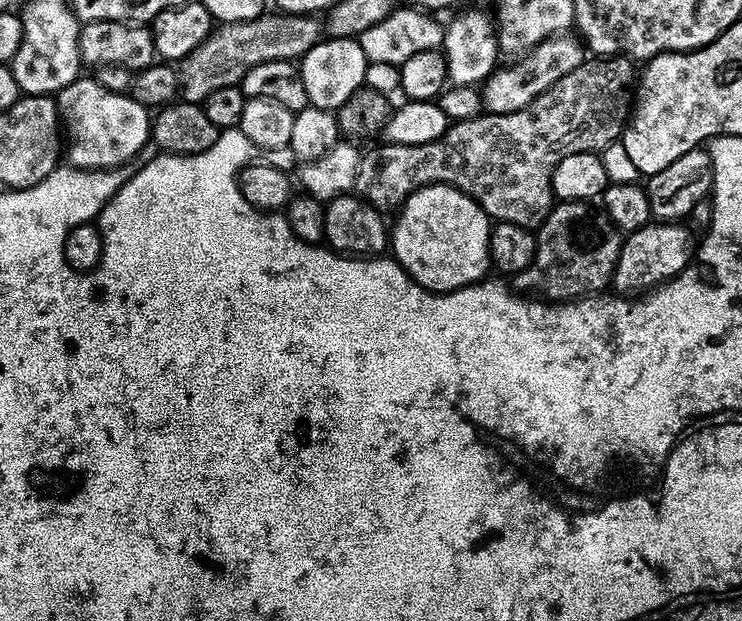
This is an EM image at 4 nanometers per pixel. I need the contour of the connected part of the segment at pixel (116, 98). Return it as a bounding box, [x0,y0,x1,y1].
[55,76,151,168]

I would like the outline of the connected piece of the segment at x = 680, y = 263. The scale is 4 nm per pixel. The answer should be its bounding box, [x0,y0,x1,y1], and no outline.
[611,222,694,294]

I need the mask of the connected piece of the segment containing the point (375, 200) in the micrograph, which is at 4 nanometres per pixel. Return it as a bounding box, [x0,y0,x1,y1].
[355,55,638,230]

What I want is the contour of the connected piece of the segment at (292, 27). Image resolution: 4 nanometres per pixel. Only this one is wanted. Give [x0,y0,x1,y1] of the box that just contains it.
[178,10,325,102]

